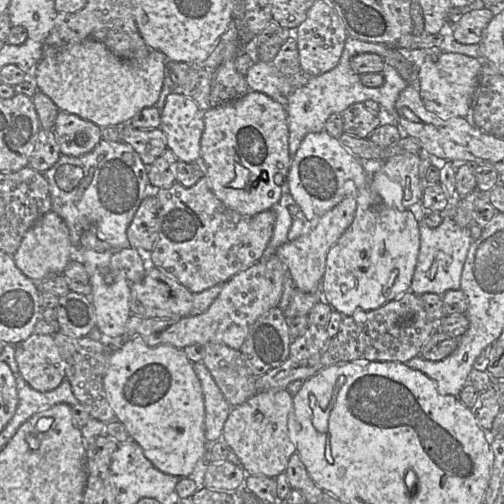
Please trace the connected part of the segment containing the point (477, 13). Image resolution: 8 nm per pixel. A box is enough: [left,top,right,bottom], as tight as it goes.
[448,7,494,44]

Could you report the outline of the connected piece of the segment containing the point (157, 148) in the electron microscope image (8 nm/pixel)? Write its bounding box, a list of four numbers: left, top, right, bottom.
[109,123,168,166]

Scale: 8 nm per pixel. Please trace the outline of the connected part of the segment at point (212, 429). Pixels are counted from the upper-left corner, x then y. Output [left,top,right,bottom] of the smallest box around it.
[193,362,232,444]

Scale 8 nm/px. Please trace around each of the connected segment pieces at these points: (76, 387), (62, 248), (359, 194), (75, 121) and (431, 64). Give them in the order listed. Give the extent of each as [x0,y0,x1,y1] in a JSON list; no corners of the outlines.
[[52,330,115,423],[12,211,72,283],[288,130,420,317],[53,111,102,157],[417,52,482,119]]

